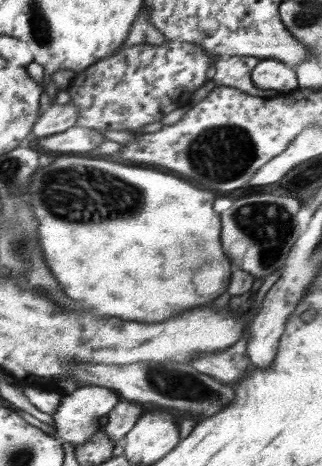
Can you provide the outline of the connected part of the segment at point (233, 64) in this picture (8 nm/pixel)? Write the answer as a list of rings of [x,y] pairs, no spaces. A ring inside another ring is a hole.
[[[218,56],[214,64],[216,74],[212,80],[216,85],[231,86],[253,96],[271,98],[278,91],[256,87],[251,80],[251,72],[257,61],[257,57]]]

